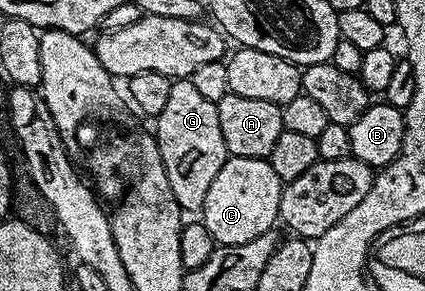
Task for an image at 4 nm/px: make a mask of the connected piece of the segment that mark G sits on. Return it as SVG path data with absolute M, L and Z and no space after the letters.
M190 78L175 79L161 114L154 120L154 137L173 197L187 213L201 211L208 189L229 157L216 105L199 93Z

